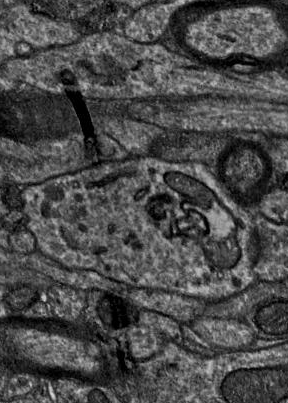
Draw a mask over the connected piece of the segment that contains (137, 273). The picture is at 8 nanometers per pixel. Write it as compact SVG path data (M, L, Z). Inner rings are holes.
M154 154L129 157L122 161L100 162L73 173L49 178L39 184L22 186L21 200L21 210L27 218L25 229L35 237L36 249L66 268L93 270L107 278L132 287L176 292L208 302L219 301L236 295L258 281L253 271L254 263L258 257L258 241L253 210L239 206L218 182L213 173L213 168L209 168L202 162L169 162Z

